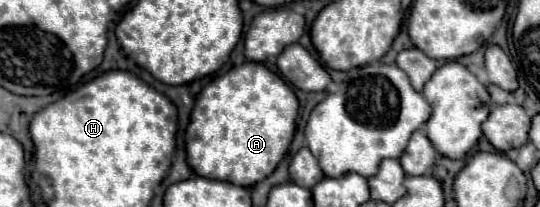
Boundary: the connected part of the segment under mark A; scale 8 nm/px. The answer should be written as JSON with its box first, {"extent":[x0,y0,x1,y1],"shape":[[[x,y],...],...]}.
{"extent":[185,62,299,188],"shape":[[[245,62],[237,68],[231,68],[227,74],[211,80],[195,100],[195,106],[191,110],[191,122],[185,130],[187,164],[197,176],[225,180],[243,188],[251,188],[253,184],[267,178],[287,154],[295,134],[297,110],[299,102],[295,92],[283,82],[281,76],[273,74],[263,64]]]}

